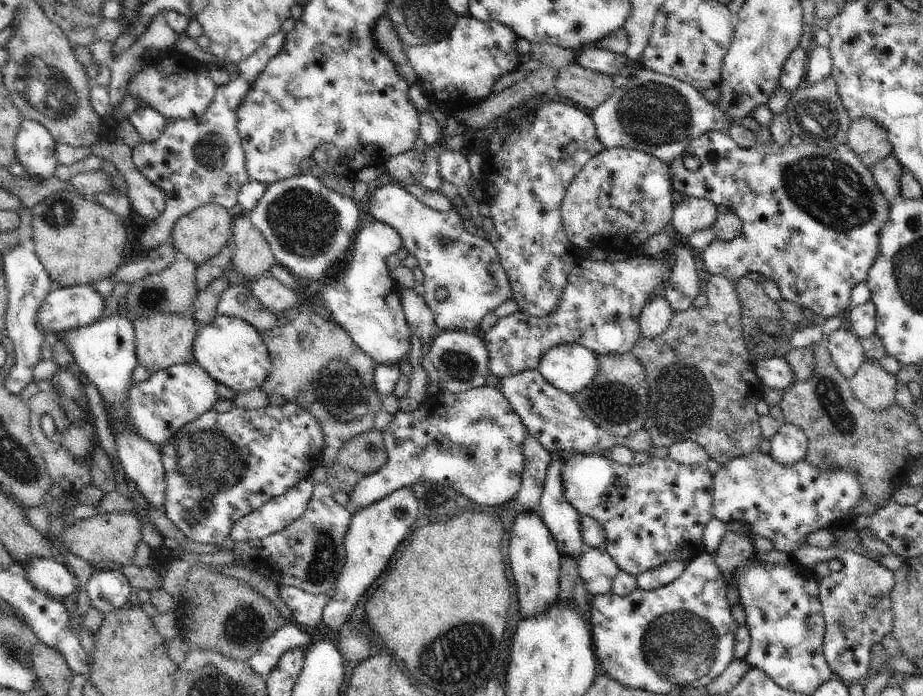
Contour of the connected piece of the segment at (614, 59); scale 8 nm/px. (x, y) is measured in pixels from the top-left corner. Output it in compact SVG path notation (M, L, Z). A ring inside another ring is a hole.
M592 45L592 48L586 48L580 56L576 56L576 63L593 72L608 74L613 78L626 67L627 59L625 55Z

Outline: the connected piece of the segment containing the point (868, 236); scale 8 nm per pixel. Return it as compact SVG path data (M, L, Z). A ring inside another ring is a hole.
M710 130L710 132L702 134L700 138L694 138L692 144L684 150L684 155L678 156L678 158L669 165L669 168L674 191L676 190L679 192L682 197L708 200L716 207L725 206L730 213L736 214L743 224L741 235L738 238L734 238L734 240L730 241L722 241L715 238L706 250L699 254L699 268L703 273L707 276L721 275L731 280L733 283L740 281L740 278L743 278L750 272L759 273L773 280L778 285L784 300L796 302L800 307L809 309L818 316L825 317L827 320L850 310L850 298L852 298L851 294L853 288L858 286L861 282L866 283L868 272L872 269L874 260L878 258L878 254L880 253L880 230L882 230L882 226L888 222L890 208L893 205L882 196L878 184L874 182L871 168L866 168L866 166L860 162L860 158L850 150L850 146L845 144L834 147L827 146L823 143L814 144L813 142L802 142L799 146L791 146L789 144L786 146L778 146L776 143L762 145L756 143L752 148L744 149L740 148L740 146L730 138L727 132ZM688 156L693 156L700 160L698 170L688 170L688 168L684 166L684 160L686 160Z

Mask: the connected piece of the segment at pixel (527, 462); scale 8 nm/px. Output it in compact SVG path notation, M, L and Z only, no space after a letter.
M526 434L524 446L522 446L524 454L524 467L521 475L521 488L516 494L523 512L539 511L539 501L546 482L546 472L548 464L550 464L550 452L546 448L542 448L542 444Z

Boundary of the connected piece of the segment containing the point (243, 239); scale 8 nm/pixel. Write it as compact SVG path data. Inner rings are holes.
M249 217L234 219L233 236L236 252L232 256L232 268L251 280L269 274L275 264L272 250Z

